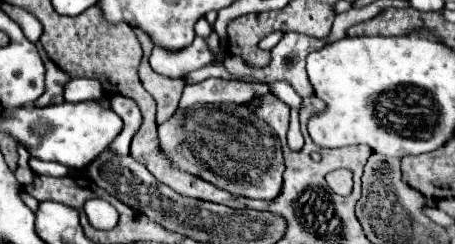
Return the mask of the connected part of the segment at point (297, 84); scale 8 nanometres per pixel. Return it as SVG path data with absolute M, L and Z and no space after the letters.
M286 33L282 41L272 49L272 61L264 69L250 69L240 57L228 55L228 71L234 75L254 75L265 83L288 79L300 97L312 95L312 85L306 75L306 55L324 47L326 39L312 39L302 33Z

